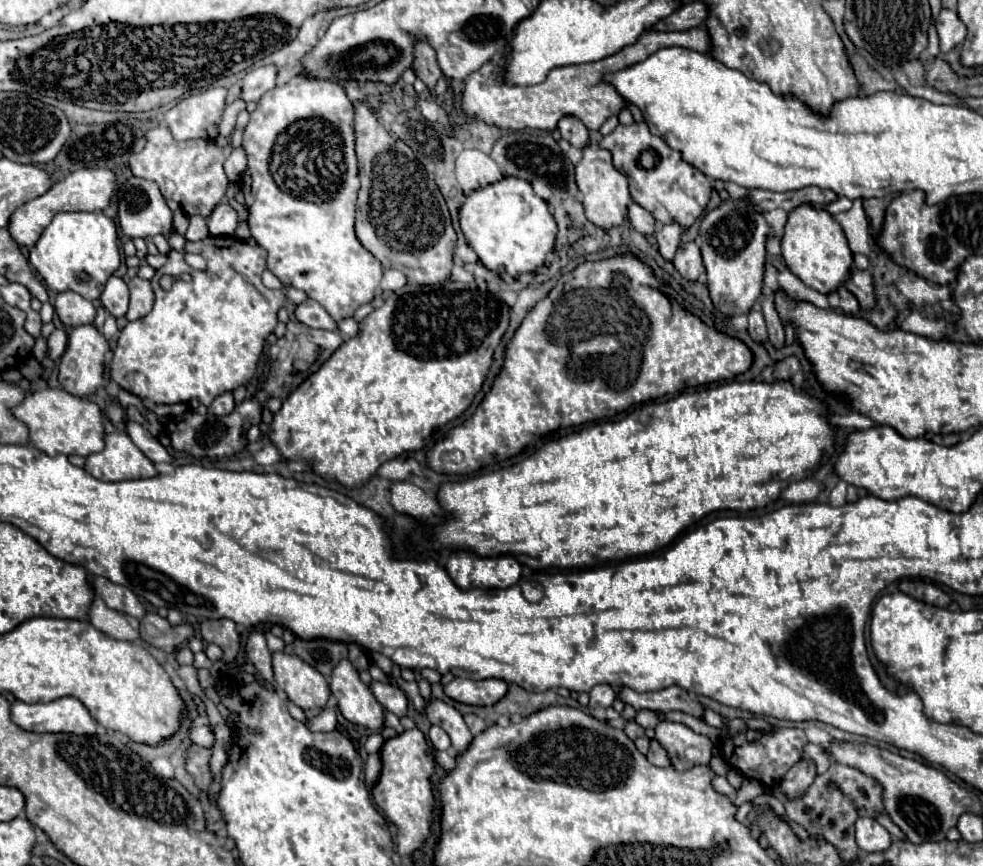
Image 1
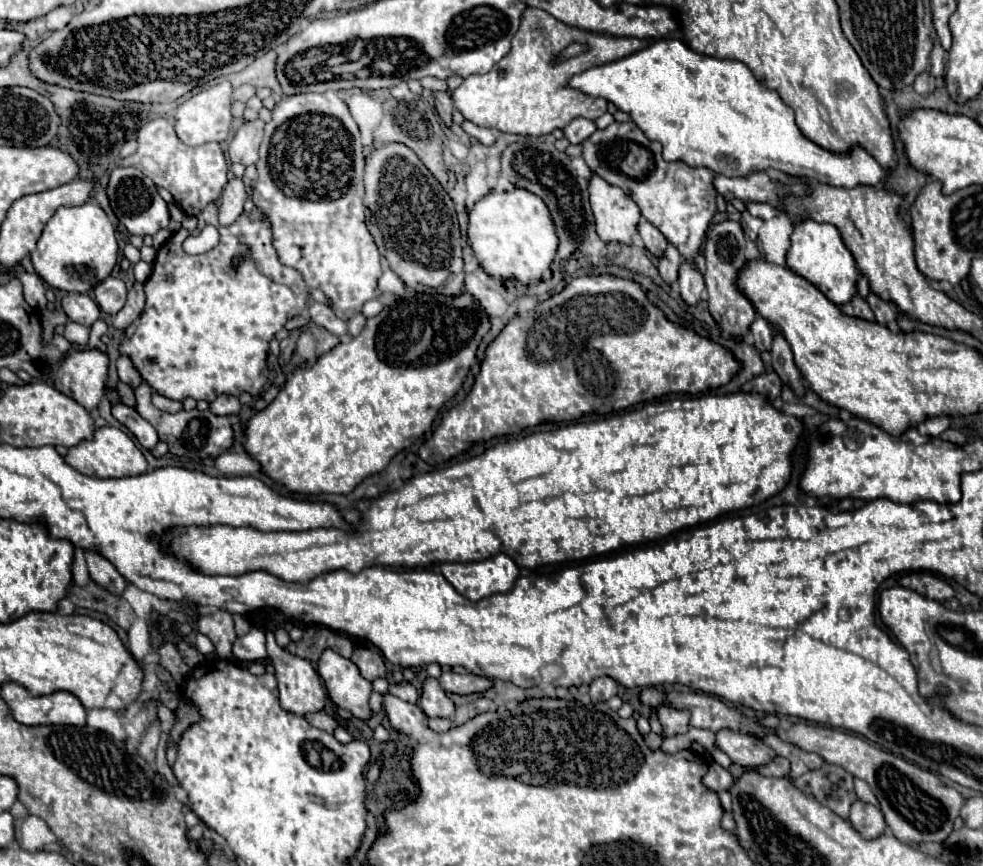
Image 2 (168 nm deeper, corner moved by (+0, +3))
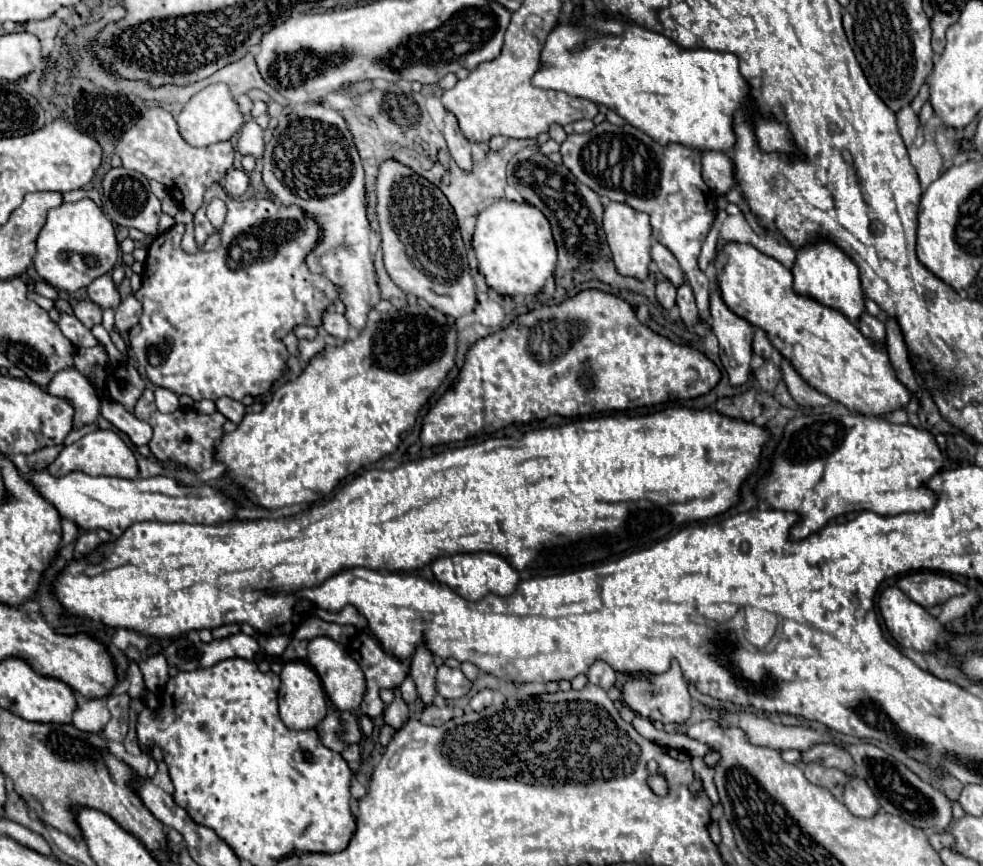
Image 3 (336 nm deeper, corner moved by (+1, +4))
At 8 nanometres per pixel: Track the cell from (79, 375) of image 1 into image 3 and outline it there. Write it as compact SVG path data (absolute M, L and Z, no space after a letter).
M76 367L58 371L48 385L48 393L68 399L68 403L76 411L74 427L96 423L100 413L100 401L96 389L92 381L86 375L82 375Z

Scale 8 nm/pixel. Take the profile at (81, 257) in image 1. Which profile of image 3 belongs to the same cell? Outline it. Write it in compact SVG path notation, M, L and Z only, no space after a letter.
M92 199L62 203L60 207L48 211L48 219L38 235L34 255L36 273L48 285L68 293L78 291L82 287L88 287L100 275L112 271L116 259L118 259L118 241L114 237L114 227Z

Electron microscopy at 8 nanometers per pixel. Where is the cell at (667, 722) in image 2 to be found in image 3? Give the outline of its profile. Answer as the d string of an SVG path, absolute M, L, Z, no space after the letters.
M676 661L662 675L632 675L632 677L628 677L622 693L624 693L622 701L632 711L636 711L638 715L642 715L650 721L662 721L664 725L670 725L670 723L682 725L688 721L688 717L692 713L692 699L688 693L688 685L686 685Z

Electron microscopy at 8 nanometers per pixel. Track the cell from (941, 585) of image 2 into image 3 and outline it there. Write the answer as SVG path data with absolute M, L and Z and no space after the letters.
M916 571L901 576L897 586L918 605L930 609L934 605L946 603L954 595L964 595L966 585L954 581L948 575L934 571Z

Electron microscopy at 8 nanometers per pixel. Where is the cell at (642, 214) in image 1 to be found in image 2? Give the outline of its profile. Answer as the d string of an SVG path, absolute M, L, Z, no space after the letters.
M641 220L641 224L639 224L639 236L641 236L645 248L655 258L661 258L663 256L663 252L667 248L667 240L665 240L665 236L655 226L651 226L647 220Z

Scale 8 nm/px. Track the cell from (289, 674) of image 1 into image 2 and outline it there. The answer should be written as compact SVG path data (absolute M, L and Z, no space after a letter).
M267 630L267 654L275 666L275 676L279 680L279 702L281 708L295 714L295 716L305 716L311 712L323 710L327 702L327 688L323 686L323 680L319 678L317 670L309 664L309 660L303 660L299 656L289 654L287 650L279 648L275 642L275 632Z

